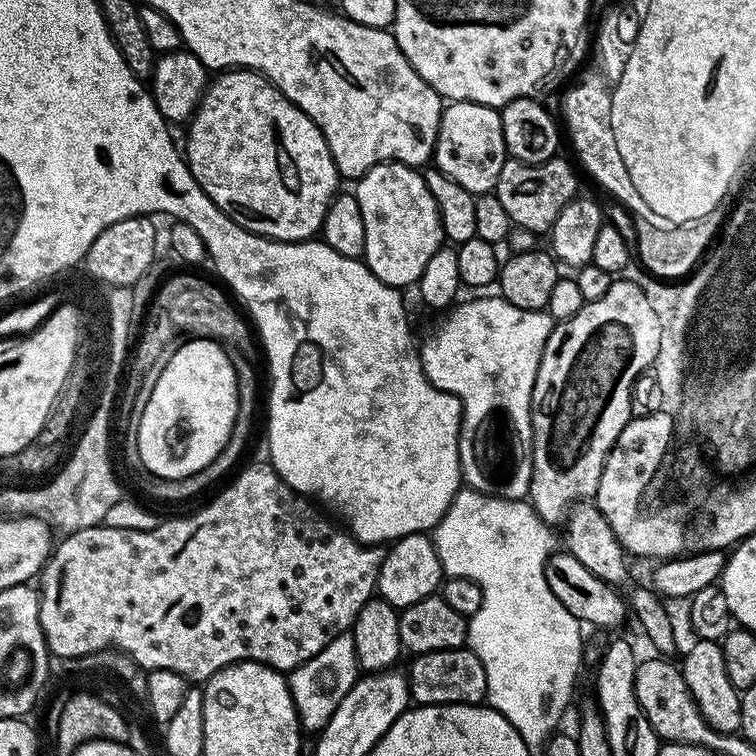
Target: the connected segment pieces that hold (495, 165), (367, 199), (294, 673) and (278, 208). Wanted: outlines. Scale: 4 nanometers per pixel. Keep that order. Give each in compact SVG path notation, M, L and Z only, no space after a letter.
M465 100L447 103L441 111L433 159L435 167L473 195L491 193L508 159L499 109Z
M376 164L367 174L355 181L354 195L358 198L358 206L362 206L362 226L366 226L366 242L364 243L364 255L362 259L367 264L368 269L384 284L388 284L397 290L404 290L407 284L415 285L420 279L422 270L426 270L426 262L430 262L430 257L445 243L444 231L440 225L440 215L436 209L434 198L430 198L430 190L426 190L426 182L423 175L417 169L410 168L406 164Z
M350 634L335 636L326 647L318 650L318 654L314 654L314 658L302 662L287 673L288 689L294 698L301 729L305 733L319 733L326 726L326 722L330 722L334 710L338 710L338 702L342 702L342 698L350 694L357 678L354 638Z
M224 70L217 76L220 77L218 77L217 80L215 77L215 79L209 83L208 87L204 89L204 96L200 100L200 105L197 106L196 113L192 115L192 119L186 128L186 159L188 169L194 174L198 186L202 186L205 194L207 194L227 216L234 218L234 222L238 226L250 230L255 236L267 236L270 240L286 240L289 242L313 239L313 237L323 229L326 210L330 206L333 196L337 195L338 192L338 187L336 188L338 173L334 166L334 158L326 146L326 138L318 130L315 122L311 120L297 104L291 104L287 98L281 94L265 76L260 75L260 73L247 70Z

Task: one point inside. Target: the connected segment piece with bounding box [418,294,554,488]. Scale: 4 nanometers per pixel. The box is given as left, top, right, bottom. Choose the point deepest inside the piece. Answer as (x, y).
(487, 351)

